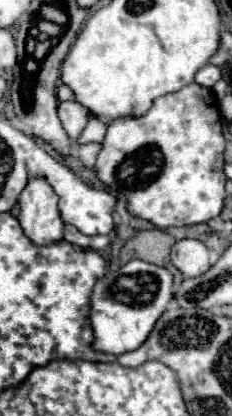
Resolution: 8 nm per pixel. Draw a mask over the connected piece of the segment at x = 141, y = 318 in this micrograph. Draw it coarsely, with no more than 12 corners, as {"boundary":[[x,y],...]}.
{"boundary":[[135,259],[97,281],[93,349],[141,347],[173,297],[165,267]]}

